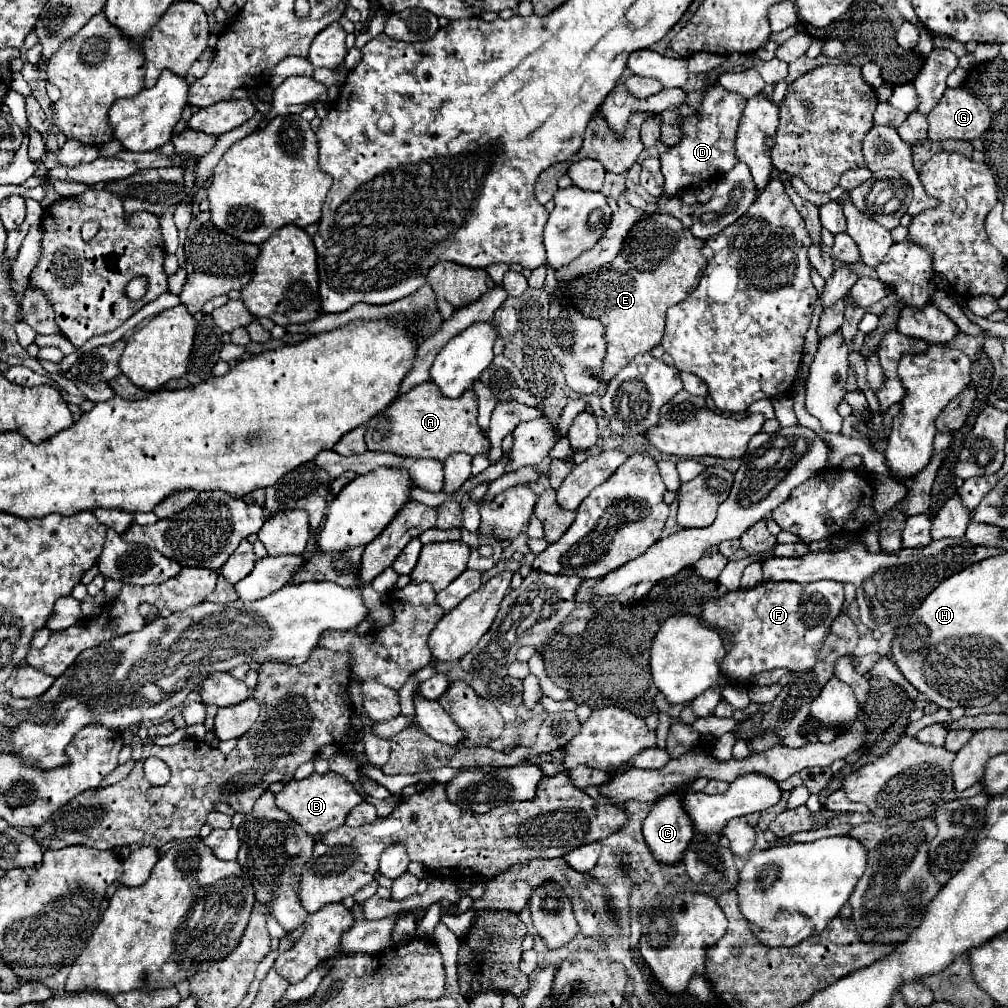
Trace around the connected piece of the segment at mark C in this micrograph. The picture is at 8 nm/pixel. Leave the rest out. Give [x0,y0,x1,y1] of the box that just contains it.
[643,789,693,863]

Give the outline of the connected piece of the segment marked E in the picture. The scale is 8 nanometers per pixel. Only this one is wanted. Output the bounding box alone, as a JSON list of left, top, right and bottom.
[559,215,707,381]

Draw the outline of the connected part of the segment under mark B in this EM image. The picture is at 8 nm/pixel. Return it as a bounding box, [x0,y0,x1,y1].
[277,771,363,835]

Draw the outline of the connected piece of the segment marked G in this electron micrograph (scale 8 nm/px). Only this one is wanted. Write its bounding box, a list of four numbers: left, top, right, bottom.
[927,87,991,139]

